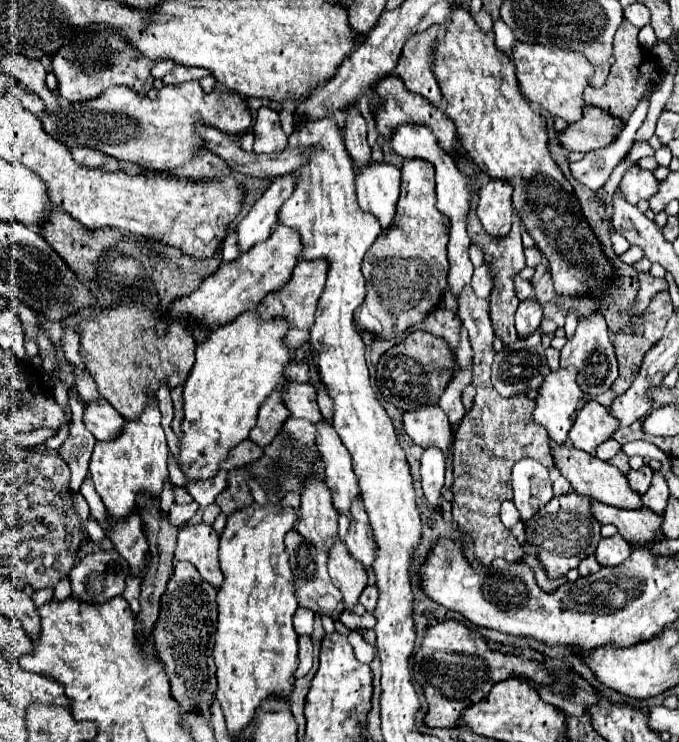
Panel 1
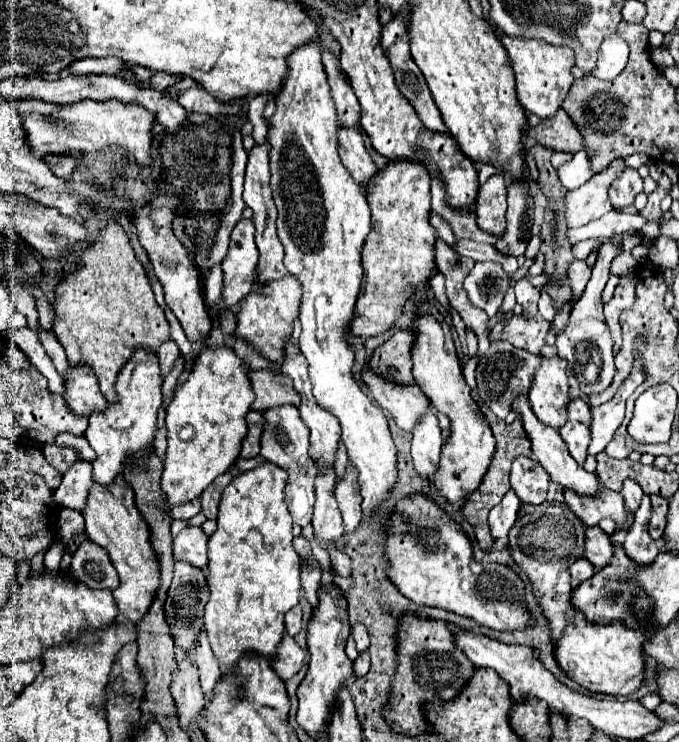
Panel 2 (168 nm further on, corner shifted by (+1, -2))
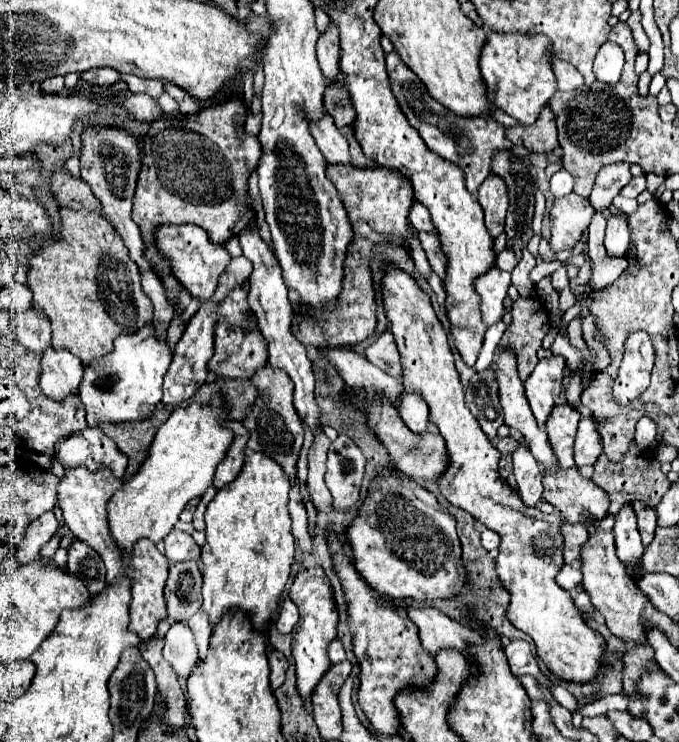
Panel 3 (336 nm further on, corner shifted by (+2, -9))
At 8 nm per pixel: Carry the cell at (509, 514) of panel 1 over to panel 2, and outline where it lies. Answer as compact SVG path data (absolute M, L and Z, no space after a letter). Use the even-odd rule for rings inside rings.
M509 490L501 504L497 504L495 508L491 508L489 512L489 526L491 526L491 534L495 534L495 538L507 538L511 526L517 520L517 512L521 508L519 498L515 496L513 490Z

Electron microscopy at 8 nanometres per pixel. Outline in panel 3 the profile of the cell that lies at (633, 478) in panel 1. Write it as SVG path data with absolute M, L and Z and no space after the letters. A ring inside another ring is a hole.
M624 505L620 513L616 513L614 535L616 535L616 555L630 573L630 569L634 569L634 561L640 561L644 553L644 545L640 541L640 533L636 527L636 517L630 505Z

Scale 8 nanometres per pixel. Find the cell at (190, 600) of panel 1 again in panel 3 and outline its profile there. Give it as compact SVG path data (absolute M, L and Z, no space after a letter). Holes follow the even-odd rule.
M194 561L172 563L164 595L168 599L168 617L188 621L202 605L202 575Z

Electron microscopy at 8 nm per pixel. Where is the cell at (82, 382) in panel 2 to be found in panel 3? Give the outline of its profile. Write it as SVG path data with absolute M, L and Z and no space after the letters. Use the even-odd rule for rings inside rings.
M48 349L42 353L40 361L40 389L46 397L62 401L70 393L78 393L78 383L82 381L84 369L82 361L70 351Z

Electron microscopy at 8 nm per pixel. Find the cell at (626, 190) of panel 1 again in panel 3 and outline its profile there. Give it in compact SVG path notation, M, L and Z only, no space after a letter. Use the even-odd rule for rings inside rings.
M608 165L608 167L600 169L600 173L596 177L596 183L594 183L594 189L592 189L590 197L588 197L590 205L596 211L602 211L602 209L610 207L612 199L632 179L628 167L630 165Z

